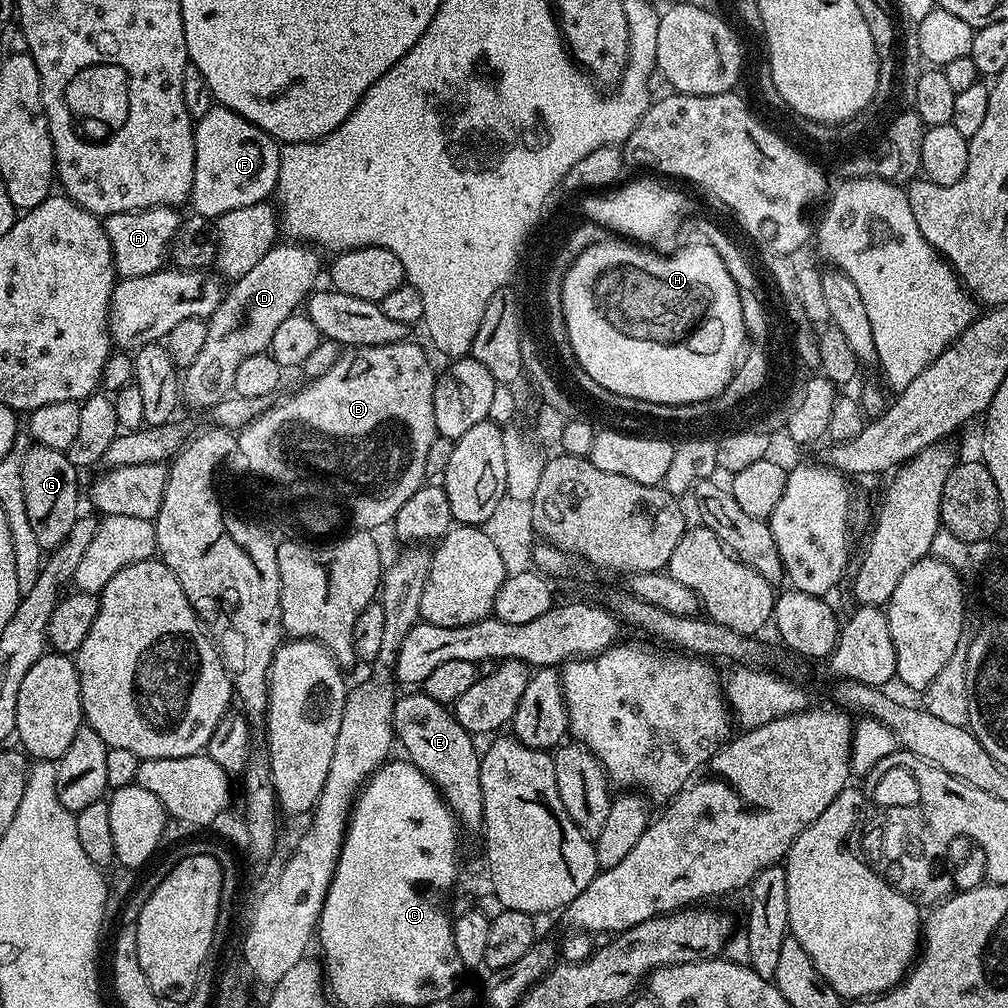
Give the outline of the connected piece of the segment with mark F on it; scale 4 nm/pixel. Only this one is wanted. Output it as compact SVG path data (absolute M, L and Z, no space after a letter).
M213 106L194 124L194 186L190 208L209 222L230 210L263 204L280 181L281 145L234 110Z

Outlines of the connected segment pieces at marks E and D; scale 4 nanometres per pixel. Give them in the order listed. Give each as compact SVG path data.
M408 690L399 697L392 715L395 739L404 747L403 755L411 760L424 776L435 784L448 803L457 821L465 829L479 829L484 822L482 782L480 781L481 753L476 752L473 733L457 722L451 707L434 702L423 690Z
M304 242L277 243L275 248L270 249L252 267L250 274L235 281L225 291L224 300L218 306L218 310L214 310L214 314L206 321L208 325L206 343L202 346L201 353L198 354L198 358L194 358L194 362L190 362L188 368L183 369L182 396L187 403L189 400L196 408L211 410L219 400L223 400L232 392L234 378L238 374L242 362L246 362L246 358L254 358L254 354L268 352L271 349L272 339L278 326L285 318L297 315L299 308L296 307L299 304L301 307L317 287L316 279L320 276L320 256L316 252L319 251L315 247Z

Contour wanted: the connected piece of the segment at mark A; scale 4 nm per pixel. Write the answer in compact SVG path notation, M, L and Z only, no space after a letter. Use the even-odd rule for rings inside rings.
M147 208L141 212L123 212L103 217L104 232L112 243L112 263L121 277L138 278L165 267L172 239L180 228L181 213L174 208Z

